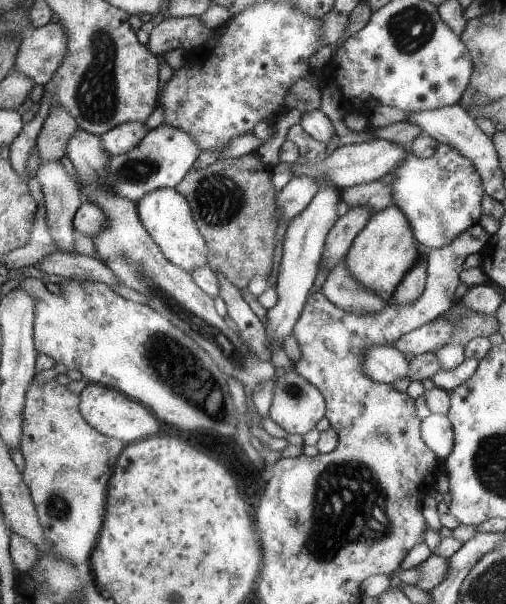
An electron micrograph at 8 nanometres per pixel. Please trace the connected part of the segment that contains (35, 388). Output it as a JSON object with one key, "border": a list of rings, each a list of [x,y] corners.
{"border":[[[52,380],[30,386],[24,402],[24,436],[20,449],[25,459],[24,479],[32,488],[48,552],[77,566],[90,563],[104,524],[108,484],[118,456],[127,448],[119,439],[101,434],[82,416],[80,395]]]}

